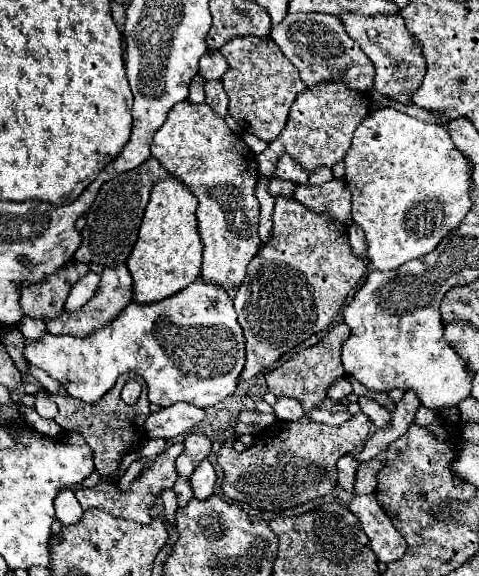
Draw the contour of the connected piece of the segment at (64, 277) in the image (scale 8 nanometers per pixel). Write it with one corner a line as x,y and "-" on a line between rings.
73,260
65,264
61,270
57,270
57,274
53,274
53,278
47,278
43,284
21,288
19,304
23,316
37,318
43,322
61,316
73,282
79,282
85,274
89,274
87,264

